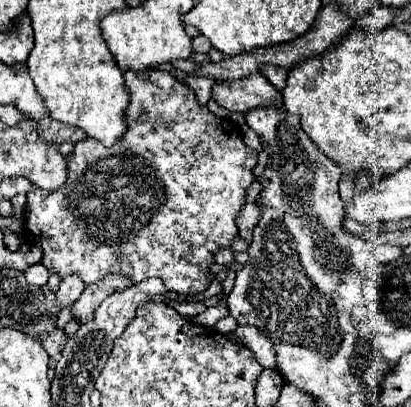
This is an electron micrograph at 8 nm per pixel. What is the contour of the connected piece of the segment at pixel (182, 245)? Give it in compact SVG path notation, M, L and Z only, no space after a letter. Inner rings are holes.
M149 69L143 73L135 73L135 71L125 71L125 91L129 93L131 101L127 107L127 117L129 117L129 129L121 141L117 141L113 147L105 147L101 141L95 139L83 139L75 145L71 157L67 157L67 165L69 165L69 175L63 187L59 187L57 191L43 191L39 187L35 187L35 191L27 193L27 215L25 215L25 233L27 233L27 241L29 243L37 243L43 249L43 259L41 263L57 273L59 277L65 275L79 275L83 279L85 285L95 283L99 277L105 277L107 273L123 273L129 275L133 279L133 283L141 283L149 277L159 277L167 289L175 291L175 293L203 293L207 289L207 273L209 273L209 265L213 263L213 253L223 249L223 247L231 247L231 241L239 235L239 227L235 223L239 211L245 205L245 195L247 189L251 187L251 183L255 181L253 169L257 165L257 151L253 151L251 147L247 147L237 129L225 121L219 119L217 115L213 115L207 107L199 105L195 99L193 89L185 87L183 83L179 83L171 73L167 71L157 71L157 69ZM147 111L149 119L147 121L137 121L139 113Z

